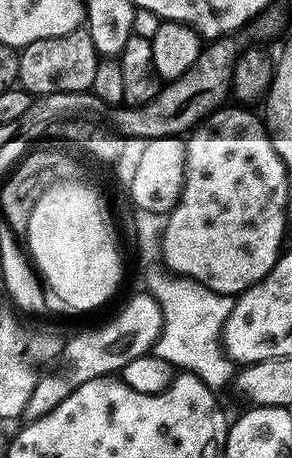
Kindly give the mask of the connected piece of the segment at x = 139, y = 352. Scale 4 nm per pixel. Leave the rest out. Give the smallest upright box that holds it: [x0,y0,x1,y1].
[23,292,163,420]

